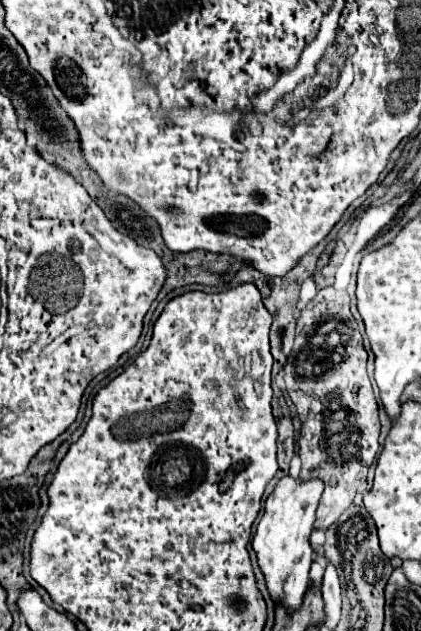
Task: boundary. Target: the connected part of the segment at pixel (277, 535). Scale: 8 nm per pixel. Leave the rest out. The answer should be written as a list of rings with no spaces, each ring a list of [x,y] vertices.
[[[292,475],[282,477],[274,491],[264,503],[264,515],[258,523],[252,547],[258,557],[258,565],[266,577],[268,591],[274,601],[282,601],[288,611],[294,611],[302,603],[302,595],[310,583],[310,565],[314,561],[314,551],[310,547],[310,533],[316,521],[316,507],[324,491],[324,481],[314,479],[294,479]]]

